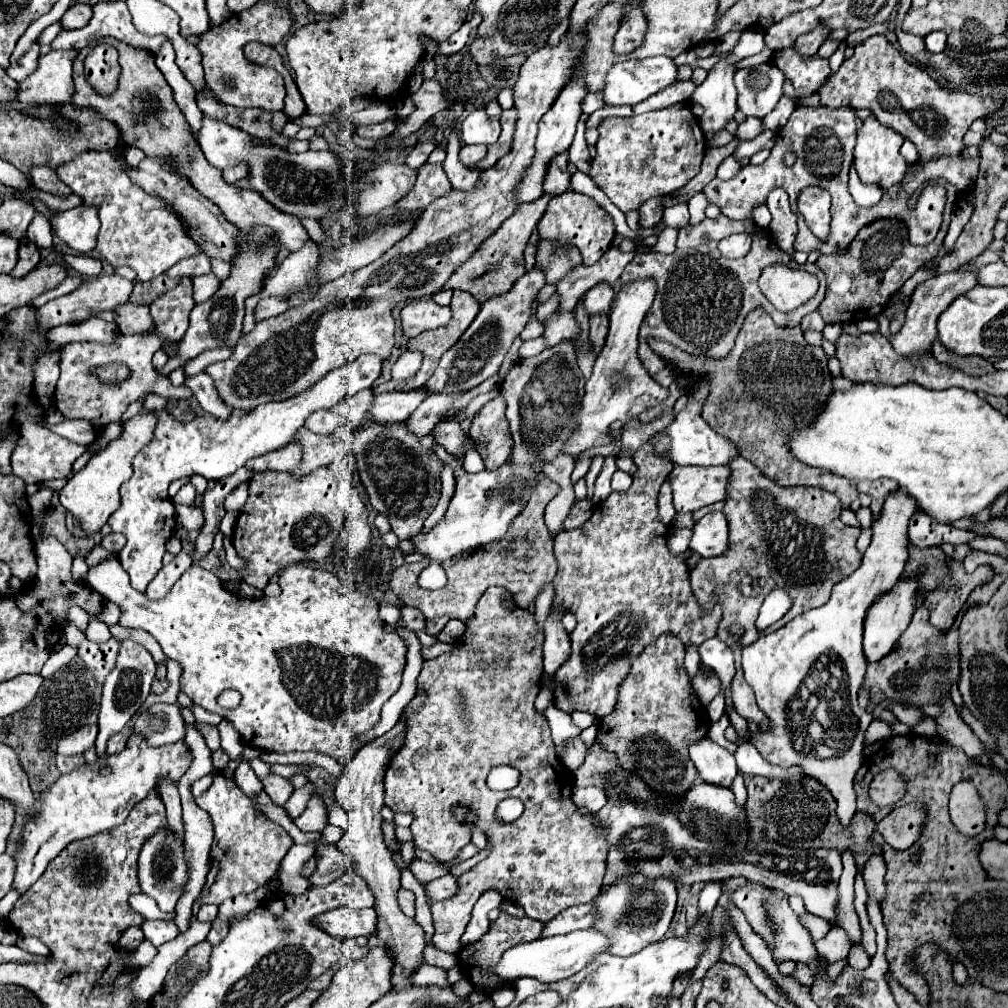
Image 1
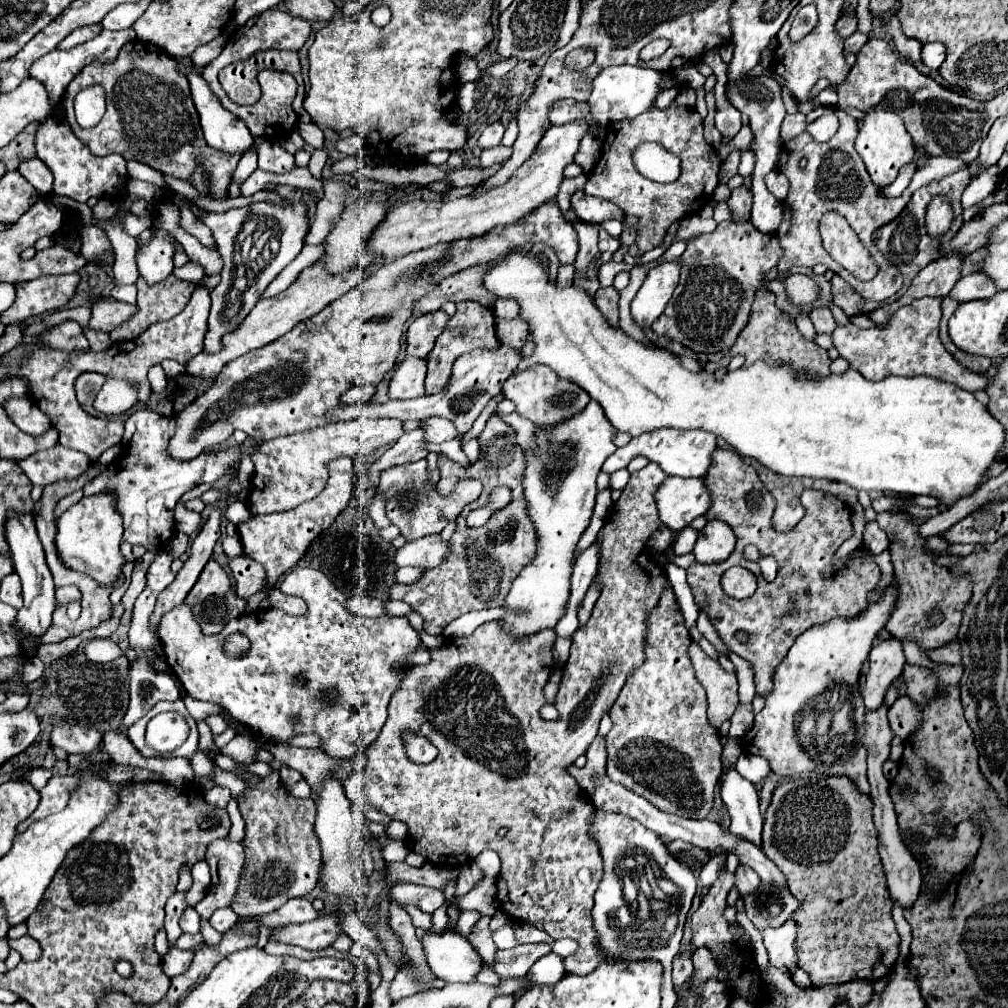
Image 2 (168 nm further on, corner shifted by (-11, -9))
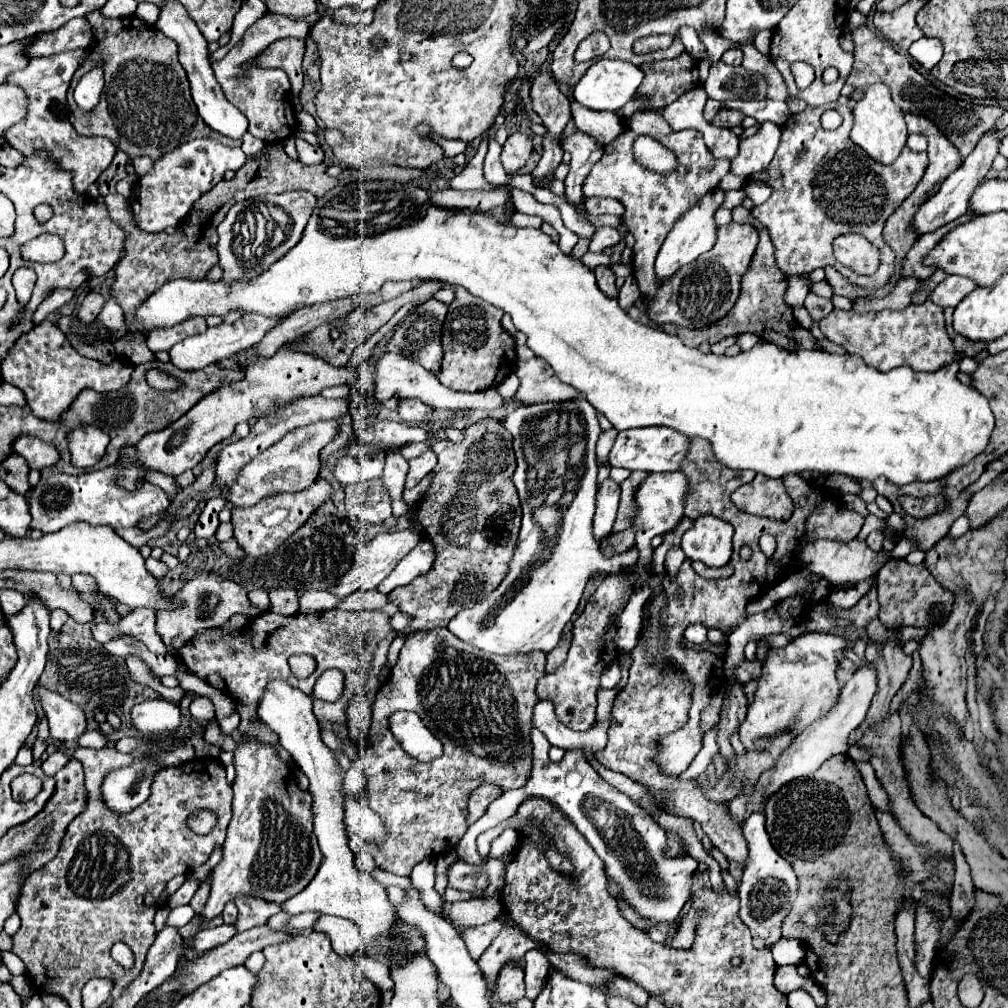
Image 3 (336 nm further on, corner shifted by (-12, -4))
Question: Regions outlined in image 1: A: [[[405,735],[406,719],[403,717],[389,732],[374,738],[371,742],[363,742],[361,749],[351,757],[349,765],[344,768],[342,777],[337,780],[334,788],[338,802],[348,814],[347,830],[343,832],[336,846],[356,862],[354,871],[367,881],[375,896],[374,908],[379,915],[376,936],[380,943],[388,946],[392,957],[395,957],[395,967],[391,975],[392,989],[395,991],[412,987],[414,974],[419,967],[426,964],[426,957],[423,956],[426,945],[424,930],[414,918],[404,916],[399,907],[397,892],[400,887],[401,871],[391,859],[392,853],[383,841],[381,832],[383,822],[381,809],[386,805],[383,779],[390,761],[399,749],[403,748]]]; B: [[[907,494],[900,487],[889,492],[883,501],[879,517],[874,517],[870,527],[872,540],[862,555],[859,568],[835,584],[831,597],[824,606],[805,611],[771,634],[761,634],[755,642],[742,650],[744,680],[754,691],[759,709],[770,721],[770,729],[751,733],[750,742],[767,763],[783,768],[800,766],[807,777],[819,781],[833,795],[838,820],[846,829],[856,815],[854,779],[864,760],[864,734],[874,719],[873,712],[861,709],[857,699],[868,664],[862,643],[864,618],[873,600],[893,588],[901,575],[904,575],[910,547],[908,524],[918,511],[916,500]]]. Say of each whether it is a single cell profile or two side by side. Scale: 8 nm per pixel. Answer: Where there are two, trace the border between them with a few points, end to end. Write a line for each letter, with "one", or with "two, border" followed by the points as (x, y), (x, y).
A: one
B: one

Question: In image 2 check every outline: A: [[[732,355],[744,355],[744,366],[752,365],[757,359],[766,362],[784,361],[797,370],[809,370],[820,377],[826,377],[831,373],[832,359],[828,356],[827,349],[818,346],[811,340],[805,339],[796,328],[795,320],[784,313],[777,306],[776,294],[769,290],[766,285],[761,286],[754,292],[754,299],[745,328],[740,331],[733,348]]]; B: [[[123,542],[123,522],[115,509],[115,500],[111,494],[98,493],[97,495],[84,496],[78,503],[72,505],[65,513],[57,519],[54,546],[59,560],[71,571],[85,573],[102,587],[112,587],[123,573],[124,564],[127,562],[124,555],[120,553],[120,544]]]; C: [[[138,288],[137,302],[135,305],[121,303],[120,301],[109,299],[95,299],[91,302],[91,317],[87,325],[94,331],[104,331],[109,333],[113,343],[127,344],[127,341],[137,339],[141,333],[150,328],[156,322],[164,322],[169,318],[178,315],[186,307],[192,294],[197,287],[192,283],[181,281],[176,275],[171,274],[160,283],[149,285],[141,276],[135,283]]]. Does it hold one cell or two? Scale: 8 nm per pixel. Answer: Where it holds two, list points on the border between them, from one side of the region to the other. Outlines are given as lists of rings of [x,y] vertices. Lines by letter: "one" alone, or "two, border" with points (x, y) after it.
A: one
B: one
C: two, border (135, 305), (134, 312), (118, 324), (110, 333)

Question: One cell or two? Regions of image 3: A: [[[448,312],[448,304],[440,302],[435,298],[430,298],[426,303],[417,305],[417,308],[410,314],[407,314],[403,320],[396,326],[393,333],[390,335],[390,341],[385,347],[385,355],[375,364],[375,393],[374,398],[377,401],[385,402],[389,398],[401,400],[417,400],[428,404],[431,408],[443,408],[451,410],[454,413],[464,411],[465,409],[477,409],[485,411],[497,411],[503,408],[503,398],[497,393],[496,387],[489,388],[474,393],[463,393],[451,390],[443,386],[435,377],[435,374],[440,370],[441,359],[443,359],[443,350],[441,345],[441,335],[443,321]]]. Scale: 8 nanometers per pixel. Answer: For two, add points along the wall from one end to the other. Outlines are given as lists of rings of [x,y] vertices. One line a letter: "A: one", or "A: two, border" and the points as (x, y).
A: two, border (385, 351), (388, 350), (407, 355), (434, 374)

